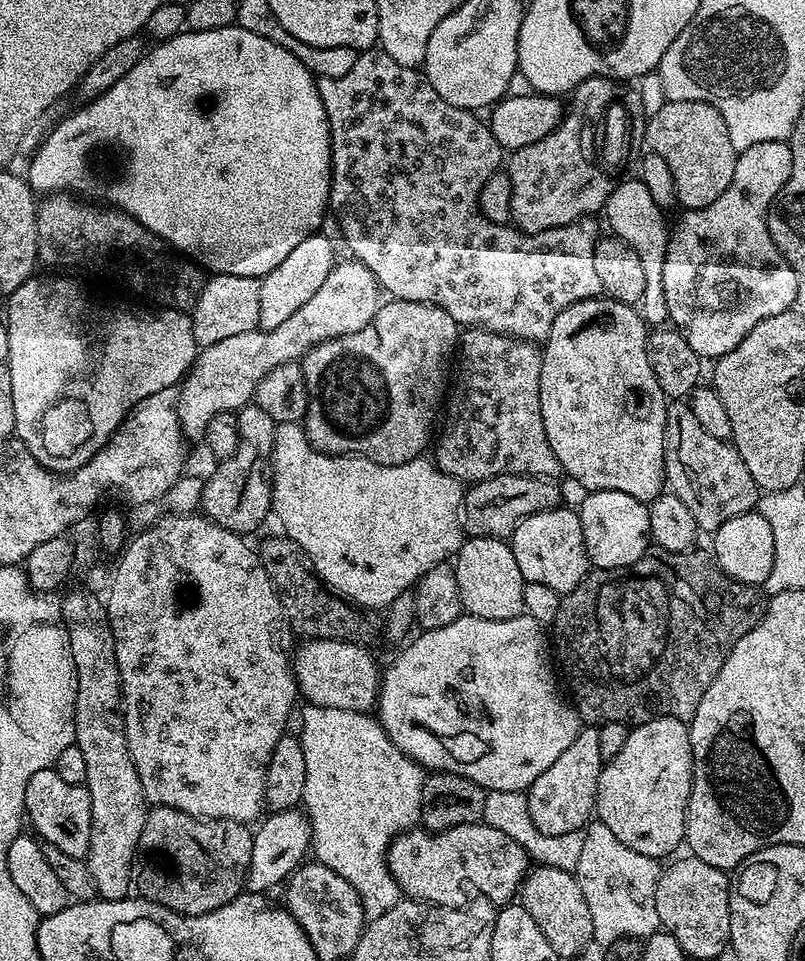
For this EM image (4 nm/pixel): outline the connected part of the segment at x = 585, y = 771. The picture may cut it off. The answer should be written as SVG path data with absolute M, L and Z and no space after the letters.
M581 727L578 738L526 790L530 818L542 834L579 832L593 819L598 778L606 761L598 747L598 727Z

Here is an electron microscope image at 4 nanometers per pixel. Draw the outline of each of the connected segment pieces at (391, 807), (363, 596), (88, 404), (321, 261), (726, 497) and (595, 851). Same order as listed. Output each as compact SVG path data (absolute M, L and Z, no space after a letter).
M309 703L303 705L301 710L298 735L306 765L306 783L301 805L312 827L310 848L313 857L317 863L324 864L345 878L358 894L365 917L376 919L386 914L402 898L400 888L389 872L387 853L396 837L419 823L422 803L419 765L415 761L409 761L405 753L394 746L393 740L385 734L379 721L367 713Z
M281 421L277 423L273 436L273 452L268 459L270 483L272 485L271 511L274 518L276 516L282 526L283 535L288 536L302 548L312 564L313 572L316 573L327 589L344 597L351 603L374 606L379 610L384 606L392 605L394 601L403 597L428 568L455 557L459 552L464 541L462 511L465 487L460 480L446 475L445 472L435 466L431 459L426 460L425 458L424 456L416 457L410 463L403 463L402 466L382 466L381 463L370 462L369 459L364 459L361 456L330 456L310 446L308 439L304 435L303 425L300 425L297 421Z
M56 274L53 280L33 278L18 286L18 290L14 290L7 297L8 317L6 317L10 334L7 366L10 370L10 386L14 386L15 435L24 443L26 450L34 454L34 458L42 467L61 474L77 472L83 464L90 462L90 458L94 458L94 454L102 450L102 446L106 446L106 442L116 432L116 427L128 417L134 406L138 406L138 402L142 402L142 398L150 398L150 394L158 394L158 390L179 385L198 355L191 315L180 310L156 310L153 316L143 316L140 312L123 312L120 308L107 308L104 304L95 304L74 281L67 280L64 276L67 275Z
M313 234L298 242L294 251L260 280L258 322L261 329L282 326L282 322L286 322L294 310L302 310L305 302L322 287L322 282L326 282L326 274L330 274L332 267L338 263L338 255L332 249L331 242L320 235Z
M669 403L664 431L664 479L675 496L686 502L701 533L715 534L722 522L753 511L758 504L758 489L736 445L706 434L687 403Z
M592 822L583 829L582 854L574 873L586 898L592 919L592 938L598 945L616 944L627 936L647 938L660 928L656 909L656 891L662 864L657 857L638 854L618 838L610 826Z

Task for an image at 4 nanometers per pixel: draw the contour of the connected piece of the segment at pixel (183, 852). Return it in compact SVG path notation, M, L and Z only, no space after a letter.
M153 807L144 823L140 844L148 844L148 852L156 852L156 856L172 860L172 876L164 876L160 868L141 872L144 885L138 889L139 895L183 916L206 914L226 906L245 891L253 835L253 829L238 820L206 820L177 808Z

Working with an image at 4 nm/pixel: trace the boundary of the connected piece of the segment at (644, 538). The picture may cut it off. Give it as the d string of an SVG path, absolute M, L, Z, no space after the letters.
M618 490L588 492L585 497L578 505L578 511L582 522L582 538L586 542L591 567L629 568L631 564L638 562L638 558L642 558L650 548L648 504Z

